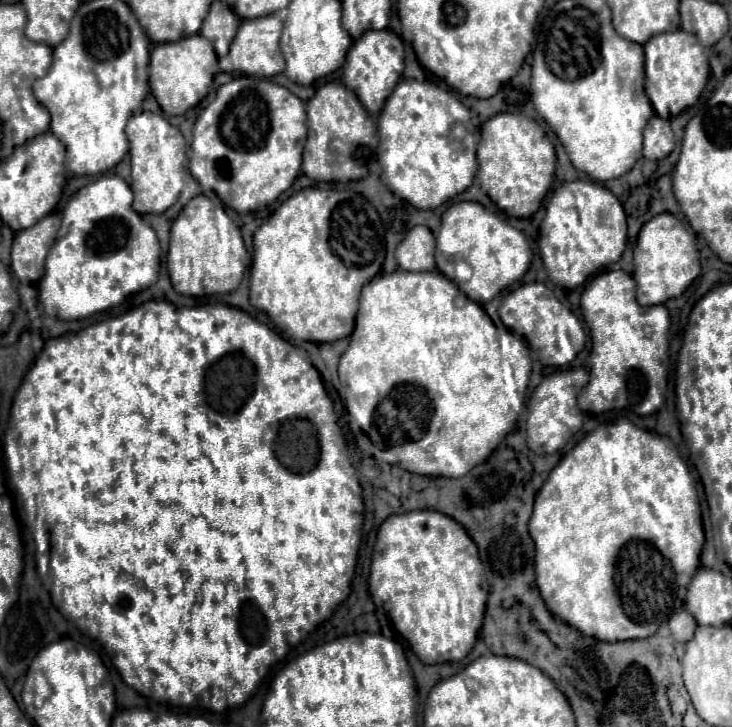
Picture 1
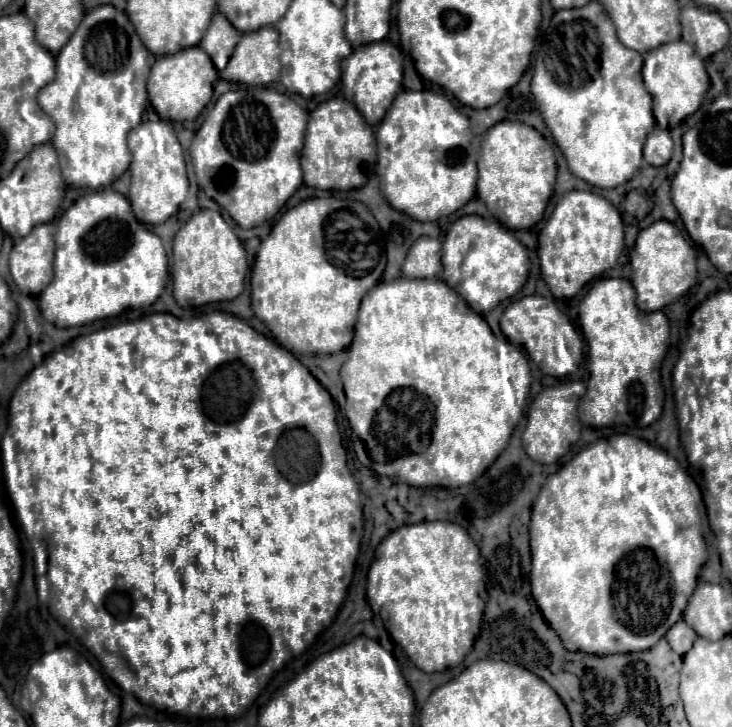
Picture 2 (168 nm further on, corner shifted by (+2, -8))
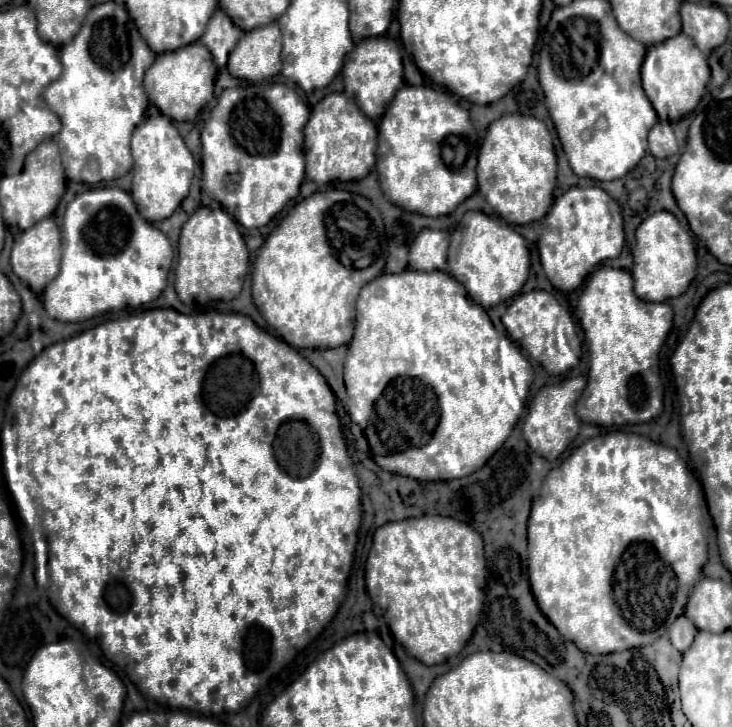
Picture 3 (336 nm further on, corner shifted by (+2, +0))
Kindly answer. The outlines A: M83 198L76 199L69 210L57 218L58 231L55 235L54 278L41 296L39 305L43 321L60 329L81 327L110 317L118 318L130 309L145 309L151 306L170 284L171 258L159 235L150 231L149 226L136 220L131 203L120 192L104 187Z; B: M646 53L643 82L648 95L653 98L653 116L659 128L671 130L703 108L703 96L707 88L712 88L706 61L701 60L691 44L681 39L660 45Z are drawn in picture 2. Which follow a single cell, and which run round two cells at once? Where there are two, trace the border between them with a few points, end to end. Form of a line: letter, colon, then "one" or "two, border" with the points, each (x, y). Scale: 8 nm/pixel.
A: one
B: one

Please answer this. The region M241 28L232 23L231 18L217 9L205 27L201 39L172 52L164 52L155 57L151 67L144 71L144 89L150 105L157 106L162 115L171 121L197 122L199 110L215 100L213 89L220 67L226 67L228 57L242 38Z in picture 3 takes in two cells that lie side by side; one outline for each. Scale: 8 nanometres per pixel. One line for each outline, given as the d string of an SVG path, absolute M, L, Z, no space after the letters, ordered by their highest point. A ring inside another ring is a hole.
M217 9L211 15L211 19L198 41L211 52L218 68L226 67L228 57L239 39L242 38L243 33L241 28L232 23L227 13Z
M199 41L172 52L158 54L151 67L144 71L144 89L148 103L157 106L161 114L167 116L172 122L197 122L198 119L195 116L199 114L199 110L209 100L211 100L210 104L215 100L213 89L218 69L211 52Z

